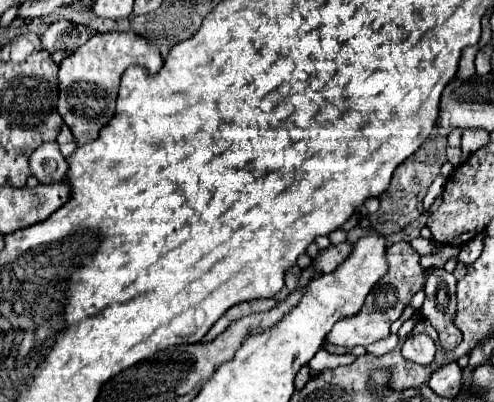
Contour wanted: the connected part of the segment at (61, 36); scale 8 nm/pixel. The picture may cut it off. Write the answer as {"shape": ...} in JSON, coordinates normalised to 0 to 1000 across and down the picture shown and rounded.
{"shape":[[[119,50],[107,55],[95,80],[83,90],[87,114],[103,134],[107,154],[123,154],[140,134],[148,134],[164,104],[172,104],[184,90],[184,75],[168,70],[168,60],[152,60],[144,50]]]}

